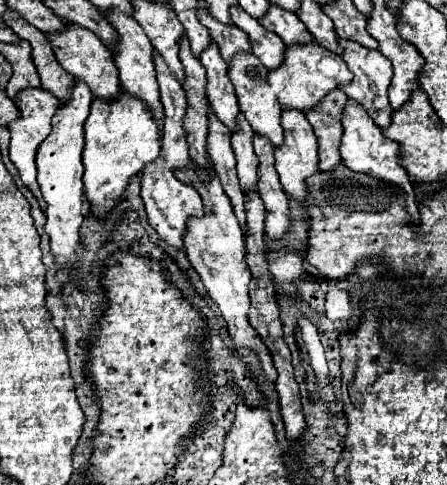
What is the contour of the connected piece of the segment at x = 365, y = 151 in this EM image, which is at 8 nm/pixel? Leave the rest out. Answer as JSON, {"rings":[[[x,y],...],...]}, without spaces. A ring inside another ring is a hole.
{"rings":[[[356,100],[346,102],[344,112],[342,112],[342,126],[344,126],[344,134],[342,134],[342,142],[340,142],[340,156],[342,156],[344,166],[348,166],[354,172],[366,172],[374,178],[388,180],[388,182],[404,188],[408,214],[418,224],[418,206],[416,206],[412,182],[410,182],[406,170],[400,166],[400,146],[382,134],[382,130],[374,124],[374,120],[368,116],[368,112],[364,112],[364,106],[356,104]]]}

